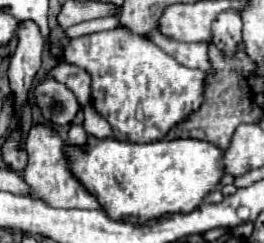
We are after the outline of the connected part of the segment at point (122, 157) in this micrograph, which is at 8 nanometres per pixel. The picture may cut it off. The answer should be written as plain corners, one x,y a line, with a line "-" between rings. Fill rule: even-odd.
88,136
86,146
74,148
66,146
68,160
70,160
70,170
74,176
84,184
88,192
92,192
106,214
114,220
122,222
134,222
142,224
152,218
170,214
170,212
192,212
202,204
202,200
220,184
224,176
224,152
206,140
194,140
194,138
176,138
176,140
158,140
150,144
132,144
132,142
122,142
116,138
94,138

